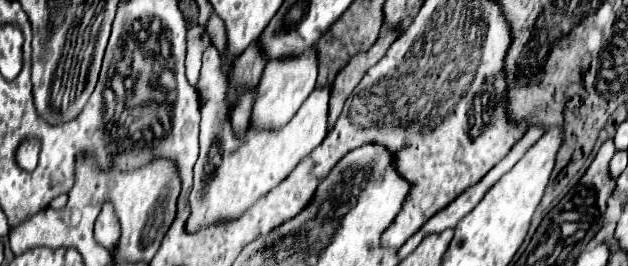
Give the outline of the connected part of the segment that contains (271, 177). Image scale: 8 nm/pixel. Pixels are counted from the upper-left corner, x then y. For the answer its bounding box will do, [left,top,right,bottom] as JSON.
[186,60,330,234]

